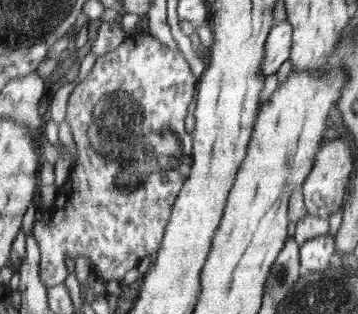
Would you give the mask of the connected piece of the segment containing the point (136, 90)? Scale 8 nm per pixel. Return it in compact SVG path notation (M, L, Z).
M136 33L122 41L114 50L97 57L93 68L90 70L86 78L80 81L75 89L70 94L67 102L66 122L72 131L73 140L76 144L77 161L76 166L71 169L68 182L62 187L58 187L56 198L54 200L52 210L50 211L50 218L47 222L38 218L32 228L32 235L36 239L40 251L39 260L39 277L42 285L46 289L54 286L62 285L66 278L67 271L64 263L65 254L69 254L70 258L81 254L90 259L91 272L98 274L105 282L123 281L124 274L132 268L136 268L138 263L144 256L149 256L152 252L156 252L160 248L162 237L170 216L172 207L184 185L184 182L189 178L192 166L192 145L193 138L184 129L184 119L188 114L188 106L194 98L194 91L196 89L196 82L198 78L195 77L189 63L184 58L181 51L178 49L170 49L159 43L154 36L149 33Z

